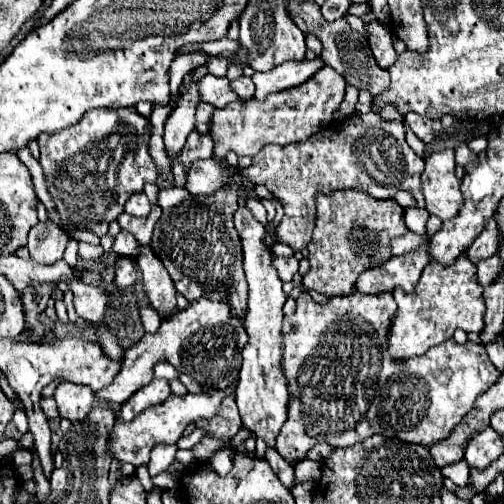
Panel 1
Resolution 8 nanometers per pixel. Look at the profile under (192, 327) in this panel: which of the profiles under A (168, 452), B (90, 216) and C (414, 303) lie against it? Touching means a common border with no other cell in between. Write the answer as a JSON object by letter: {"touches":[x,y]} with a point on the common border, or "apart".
{"A":"apart","B":"apart","C":"apart"}

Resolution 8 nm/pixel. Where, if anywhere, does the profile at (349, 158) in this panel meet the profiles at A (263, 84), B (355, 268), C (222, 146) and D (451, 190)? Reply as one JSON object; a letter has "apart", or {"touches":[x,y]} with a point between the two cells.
{"A":"apart","B":{"touches":[336,191]},"C":{"touches":[290,142]},"D":{"touches":[420,183]}}

